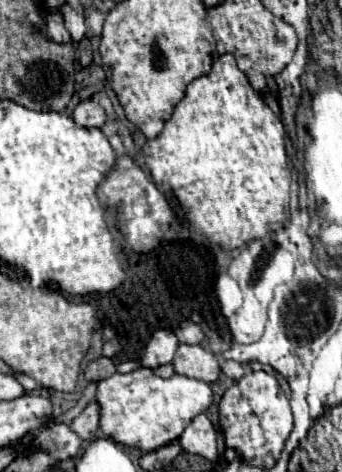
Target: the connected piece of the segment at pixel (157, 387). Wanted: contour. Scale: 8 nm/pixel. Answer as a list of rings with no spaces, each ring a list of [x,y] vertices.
[[[137,368],[129,374],[117,372],[117,374],[101,380],[97,384],[97,396],[95,398],[101,404],[101,430],[103,430],[103,434],[107,438],[119,442],[119,444],[139,448],[145,454],[145,452],[153,452],[153,450],[163,448],[169,442],[177,440],[181,436],[183,428],[199,412],[207,412],[207,408],[211,406],[211,400],[213,400],[213,392],[203,380],[187,378],[187,376],[181,376],[181,374],[173,374],[171,378],[161,378],[149,368]]]

